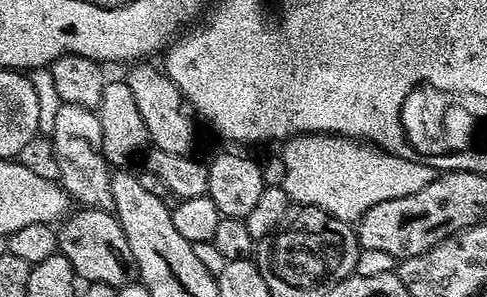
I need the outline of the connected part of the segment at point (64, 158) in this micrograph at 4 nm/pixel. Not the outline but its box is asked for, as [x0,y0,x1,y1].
[48,102,113,211]

